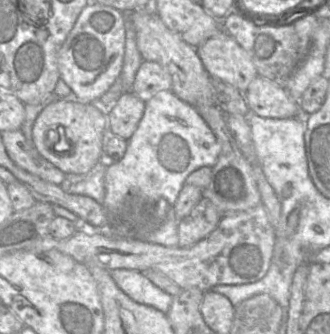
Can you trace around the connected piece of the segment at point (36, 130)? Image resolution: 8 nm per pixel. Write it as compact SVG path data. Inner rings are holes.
M55 101L46 106L37 116L33 129L33 142L38 152L65 174L89 174L100 161L103 153L103 136L106 116L92 103ZM63 126L71 140L68 150L53 151L45 144L45 134L50 128Z

